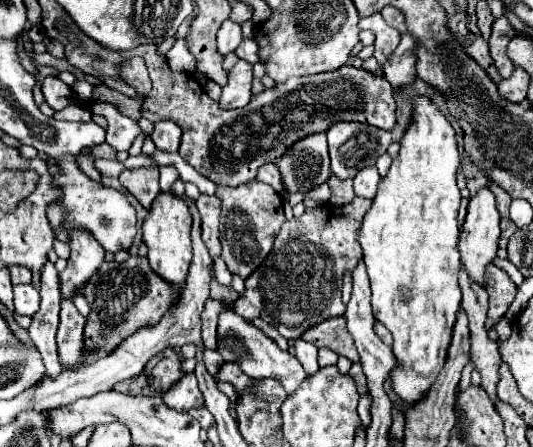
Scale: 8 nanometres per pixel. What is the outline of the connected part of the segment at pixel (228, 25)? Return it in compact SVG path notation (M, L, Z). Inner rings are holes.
M226 19L226 21L222 23L220 31L218 31L218 51L220 51L222 55L230 53L230 51L234 51L234 49L240 45L242 39L244 39L244 37L242 37L242 25Z

